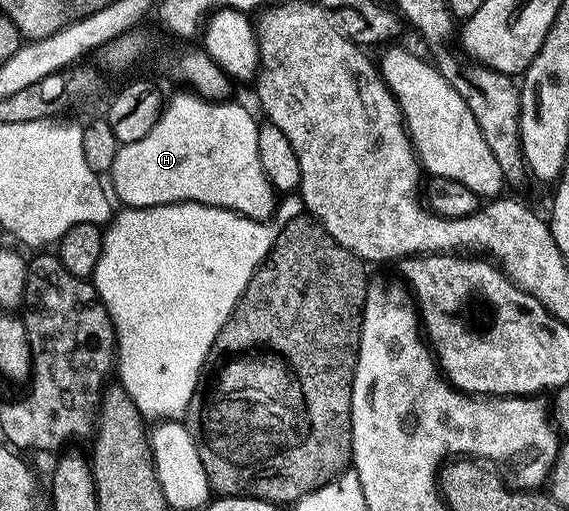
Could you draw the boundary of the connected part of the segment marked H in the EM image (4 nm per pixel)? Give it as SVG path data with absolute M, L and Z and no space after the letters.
M186 91L179 97L171 96L168 104L162 111L162 118L156 123L156 127L152 131L152 135L144 135L144 139L140 139L140 143L132 143L131 145L121 146L119 154L116 155L116 161L112 172L114 179L114 189L112 185L112 193L115 198L118 197L123 201L123 206L132 209L151 209L152 207L160 207L161 205L211 205L214 209L227 209L233 213L239 213L242 217L247 217L253 221L269 222L270 216L275 216L276 205L274 209L274 197L276 191L272 187L272 183L268 179L268 175L264 173L264 167L260 161L260 147L258 146L258 130L259 122L254 122L254 117L242 105L230 105L231 103L219 103L216 101L208 101L205 97L198 96L193 91Z

